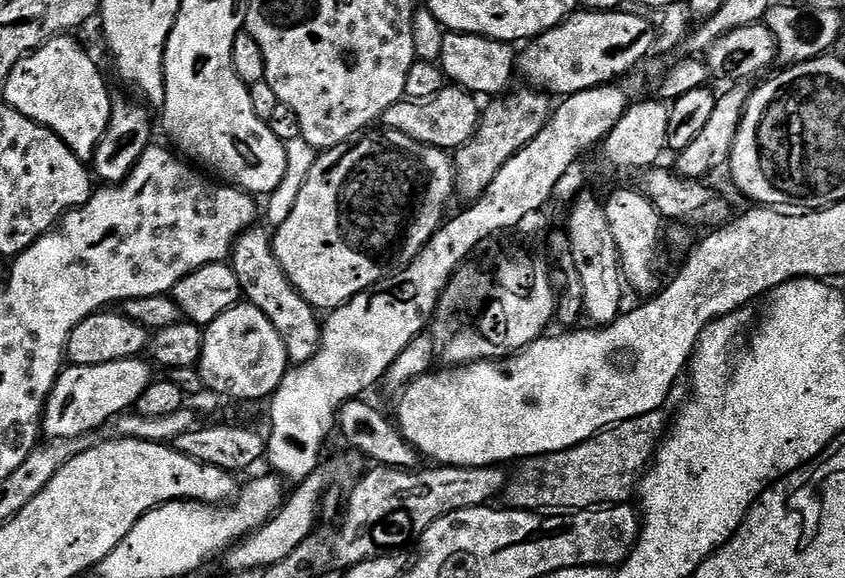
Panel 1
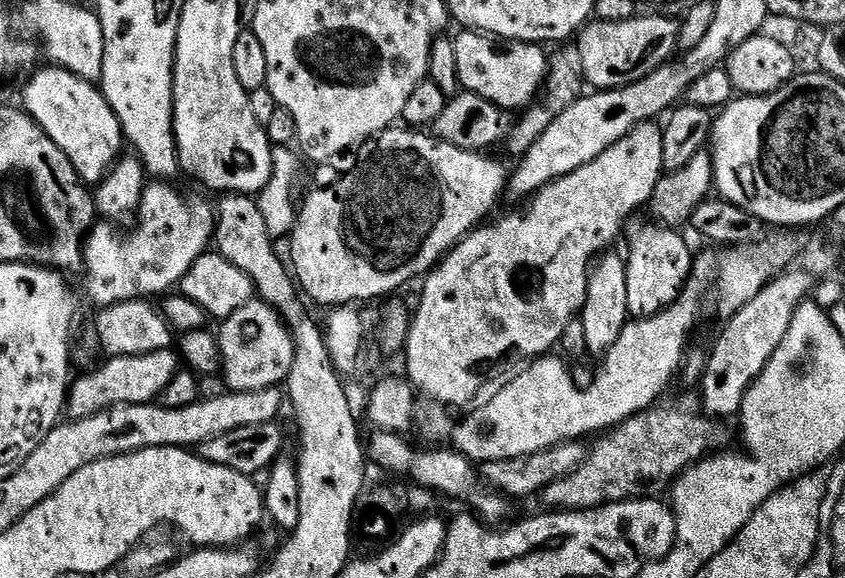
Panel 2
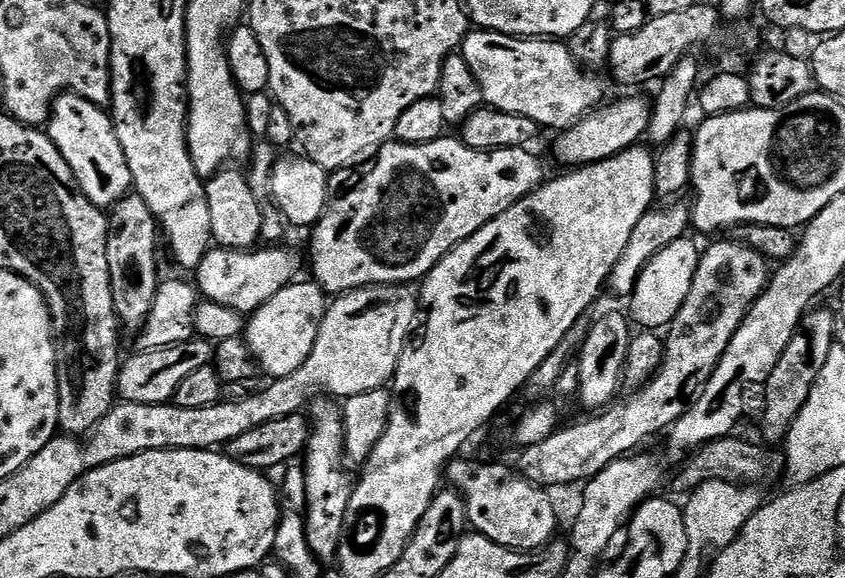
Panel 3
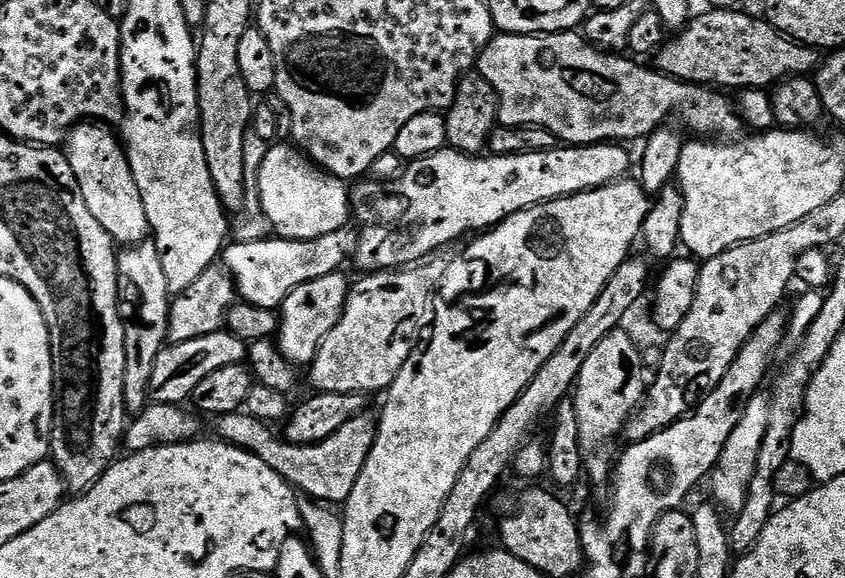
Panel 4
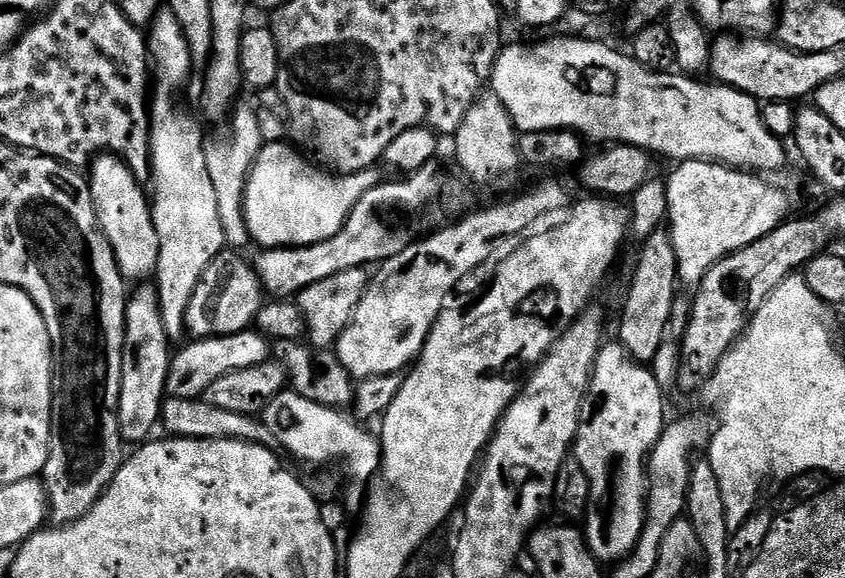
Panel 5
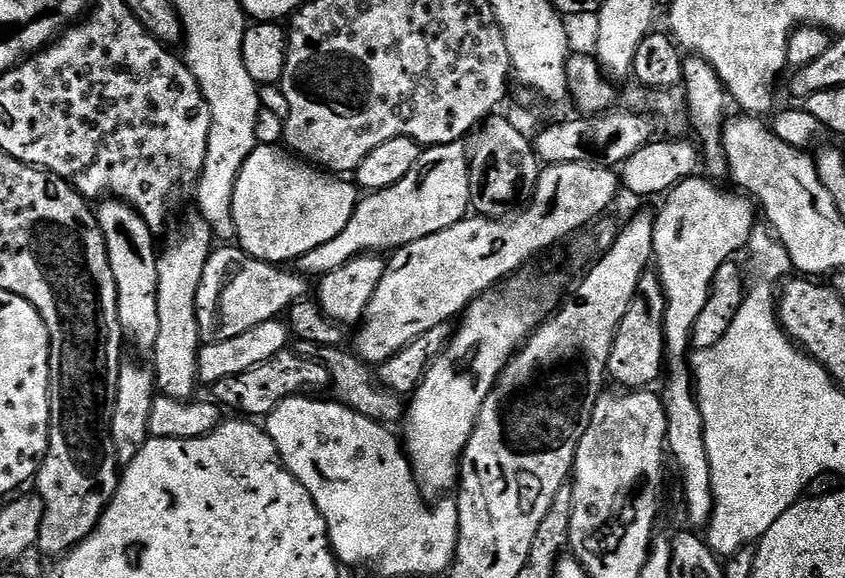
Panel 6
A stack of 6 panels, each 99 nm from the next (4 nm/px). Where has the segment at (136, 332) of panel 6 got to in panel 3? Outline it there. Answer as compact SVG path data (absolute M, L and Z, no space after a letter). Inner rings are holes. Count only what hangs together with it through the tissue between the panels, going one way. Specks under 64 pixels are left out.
M67 92L53 100L46 131L54 146L58 146L62 158L66 158L82 194L86 194L94 206L111 210L133 191L130 166L118 142L116 125L101 105Z

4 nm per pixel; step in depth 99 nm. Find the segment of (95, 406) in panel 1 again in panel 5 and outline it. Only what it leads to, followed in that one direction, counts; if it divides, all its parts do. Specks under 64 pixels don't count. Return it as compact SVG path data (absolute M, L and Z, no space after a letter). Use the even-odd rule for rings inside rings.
M255 330L229 336L210 336L207 340L193 339L188 343L192 344L186 345L177 356L175 353L168 365L166 392L169 397L203 397L214 378L222 378L222 374L230 374L230 370L246 370L246 366L258 366L258 362L267 360L270 356L269 341Z

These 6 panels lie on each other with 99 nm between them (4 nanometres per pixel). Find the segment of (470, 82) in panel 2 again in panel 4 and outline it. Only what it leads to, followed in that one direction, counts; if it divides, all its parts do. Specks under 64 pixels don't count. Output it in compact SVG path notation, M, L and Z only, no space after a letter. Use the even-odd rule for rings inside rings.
M576 30L534 36L496 34L478 57L478 71L496 92L501 125L545 128L565 145L639 141L661 127L671 112L677 112L700 138L741 135L740 113L723 91L673 80L655 67L639 68L635 59L624 58L601 52Z

